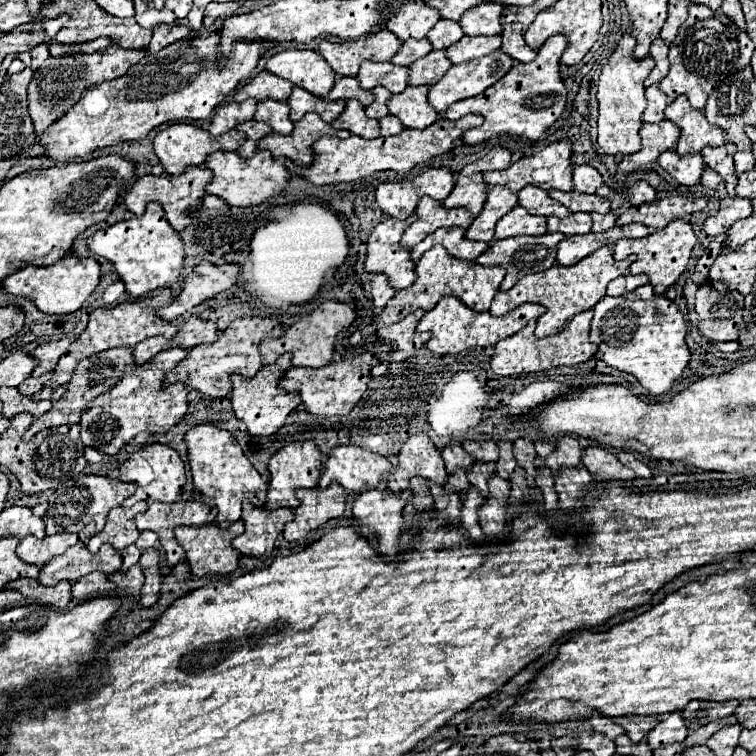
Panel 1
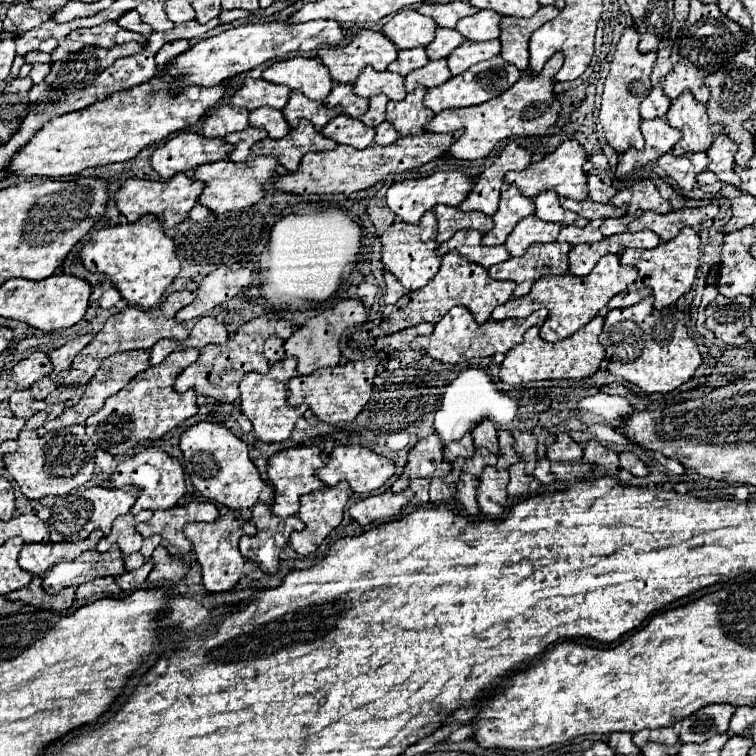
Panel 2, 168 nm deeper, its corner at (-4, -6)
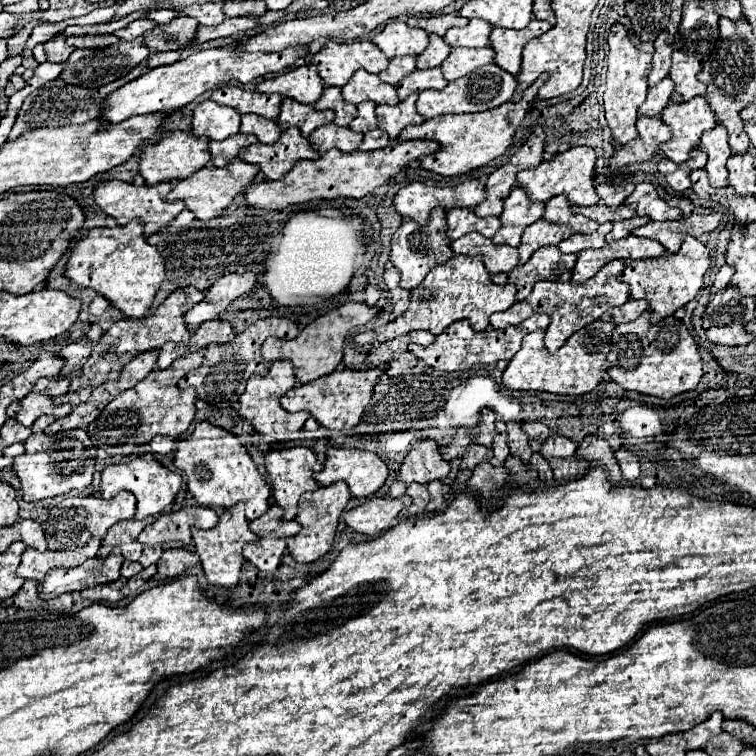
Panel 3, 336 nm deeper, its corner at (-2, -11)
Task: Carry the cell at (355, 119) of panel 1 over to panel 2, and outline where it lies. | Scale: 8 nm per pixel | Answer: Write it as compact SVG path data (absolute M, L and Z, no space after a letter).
M347 114L333 118L323 130L323 136L333 138L339 144L349 144L353 148L367 148L375 142L375 128L365 126L361 120L355 120Z

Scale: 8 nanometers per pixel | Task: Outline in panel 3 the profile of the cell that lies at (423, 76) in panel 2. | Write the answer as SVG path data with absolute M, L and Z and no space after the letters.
M423 69L423 71L413 71L405 79L397 83L397 95L403 101L411 93L419 93L423 89L443 89L447 85L441 69Z

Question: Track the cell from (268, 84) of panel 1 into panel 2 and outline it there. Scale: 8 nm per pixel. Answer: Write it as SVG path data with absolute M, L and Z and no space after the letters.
M247 78L245 84L231 96L231 106L235 108L245 108L245 110L255 110L261 106L271 106L271 108L285 108L287 100L291 96L291 88L271 84L265 80L253 80Z

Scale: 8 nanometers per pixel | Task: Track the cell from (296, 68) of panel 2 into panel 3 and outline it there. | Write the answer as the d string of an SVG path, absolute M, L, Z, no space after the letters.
M301 65L273 79L263 79L257 85L257 91L259 93L279 93L283 97L293 97L299 103L313 105L321 97L323 81L317 75L315 67Z

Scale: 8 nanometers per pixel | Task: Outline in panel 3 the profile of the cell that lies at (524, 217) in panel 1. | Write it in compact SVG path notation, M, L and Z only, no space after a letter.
M539 219L537 223L529 225L523 233L523 241L519 245L519 259L521 263L527 263L529 257L543 245L559 245L561 241L569 239L575 231L567 225L557 225L545 219Z

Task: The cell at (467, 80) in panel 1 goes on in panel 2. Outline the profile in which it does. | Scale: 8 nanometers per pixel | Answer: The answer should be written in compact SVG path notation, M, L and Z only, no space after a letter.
M495 56L495 58L489 58L485 62L479 62L479 64L471 66L469 70L465 70L459 76L449 78L445 84L427 90L425 106L429 110L433 110L435 114L439 114L441 110L447 110L447 108L465 108L465 106L483 104L483 102L503 94L507 88L511 88L519 80L519 76L521 76L521 72L515 66L505 62L501 56Z

